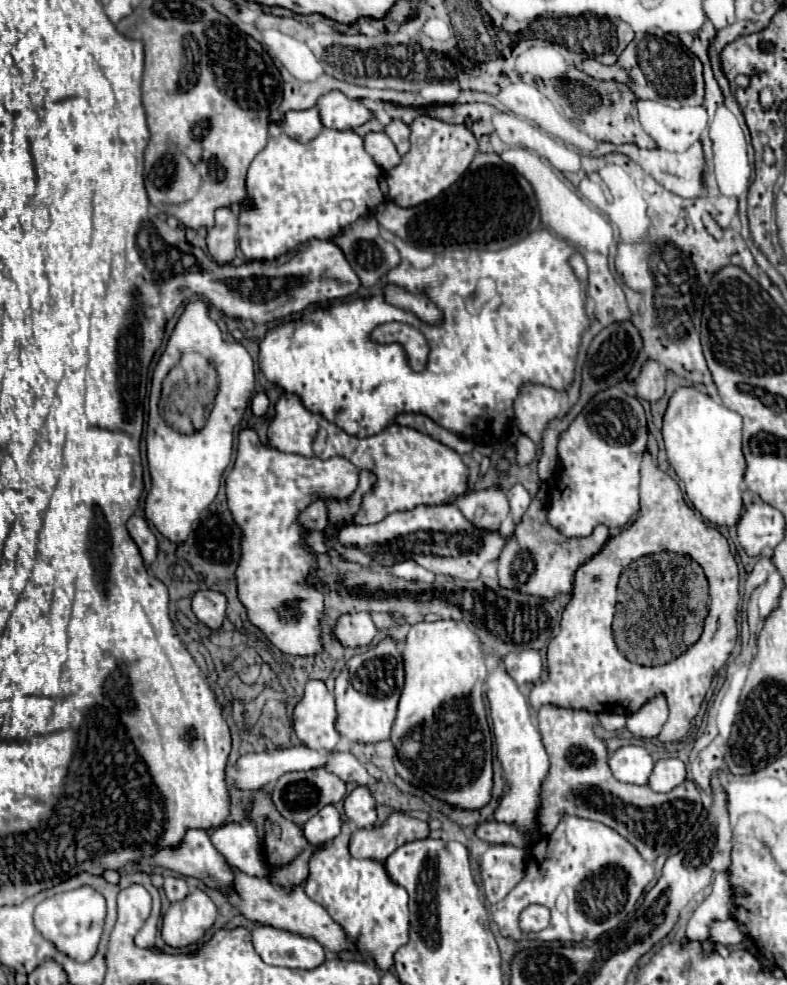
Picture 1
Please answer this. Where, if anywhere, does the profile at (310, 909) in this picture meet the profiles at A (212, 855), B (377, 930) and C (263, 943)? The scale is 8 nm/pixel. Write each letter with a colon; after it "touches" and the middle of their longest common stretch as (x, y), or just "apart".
A: touches (235, 880)
B: touches (329, 915)
C: touches (298, 933)

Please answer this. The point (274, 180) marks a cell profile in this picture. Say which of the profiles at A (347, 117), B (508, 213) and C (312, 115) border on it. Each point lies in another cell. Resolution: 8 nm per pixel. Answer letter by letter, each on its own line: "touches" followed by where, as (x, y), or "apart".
A: touches (338, 130)
B: touches (379, 204)
C: touches (304, 142)

